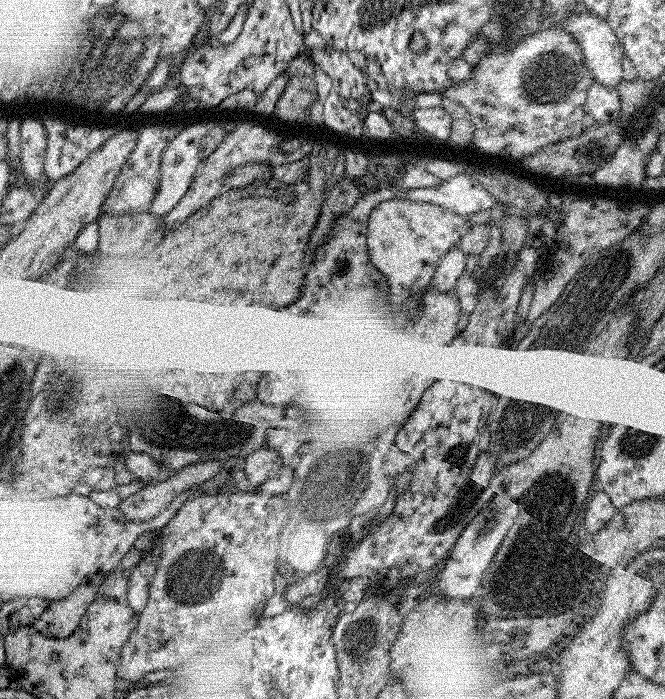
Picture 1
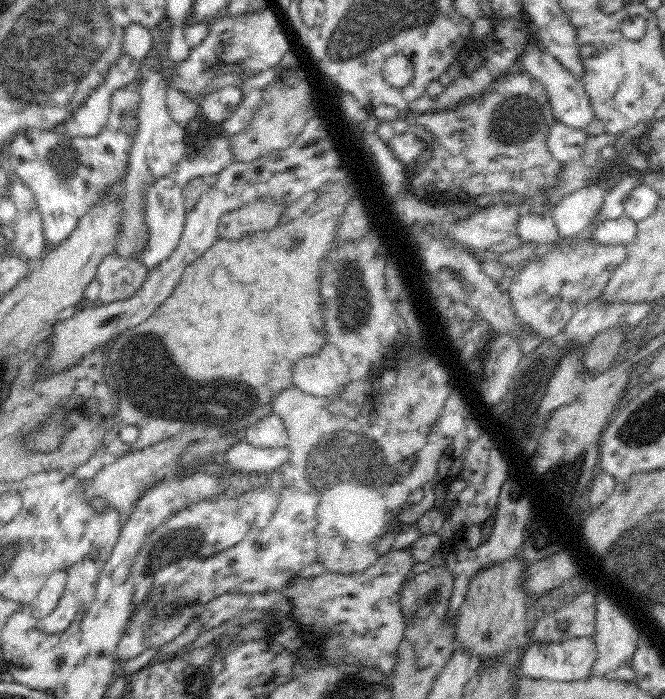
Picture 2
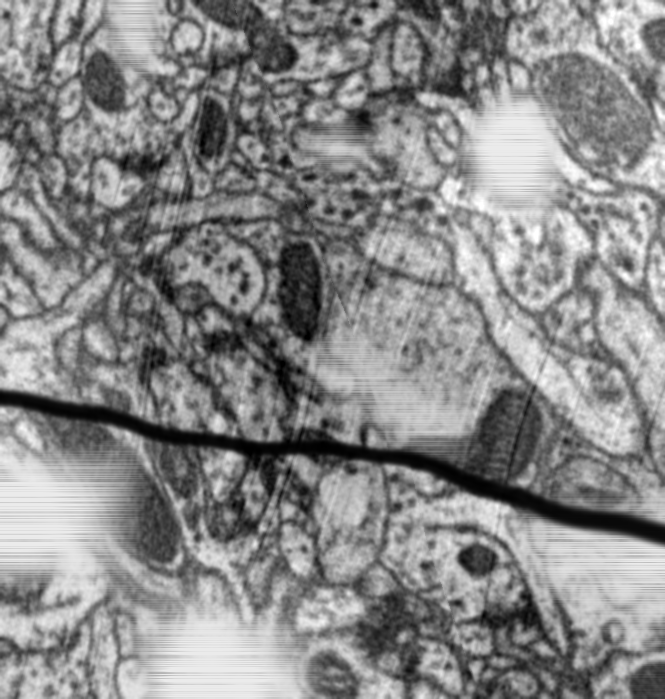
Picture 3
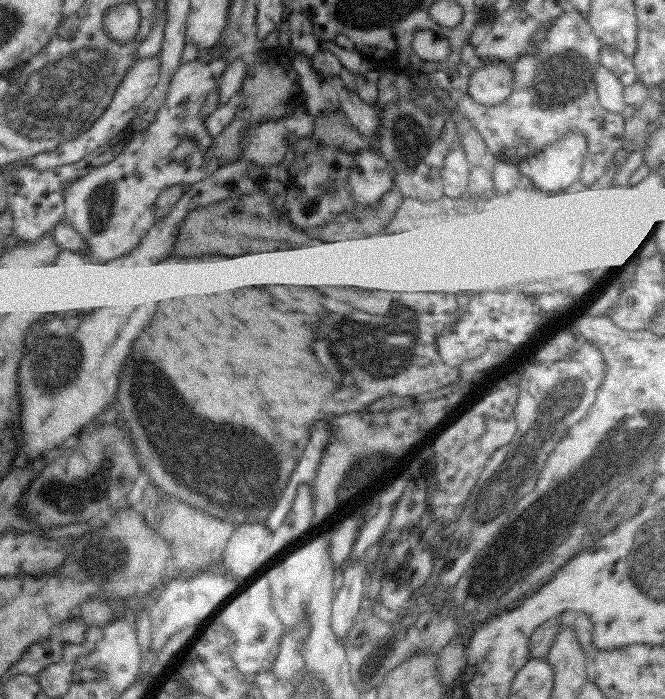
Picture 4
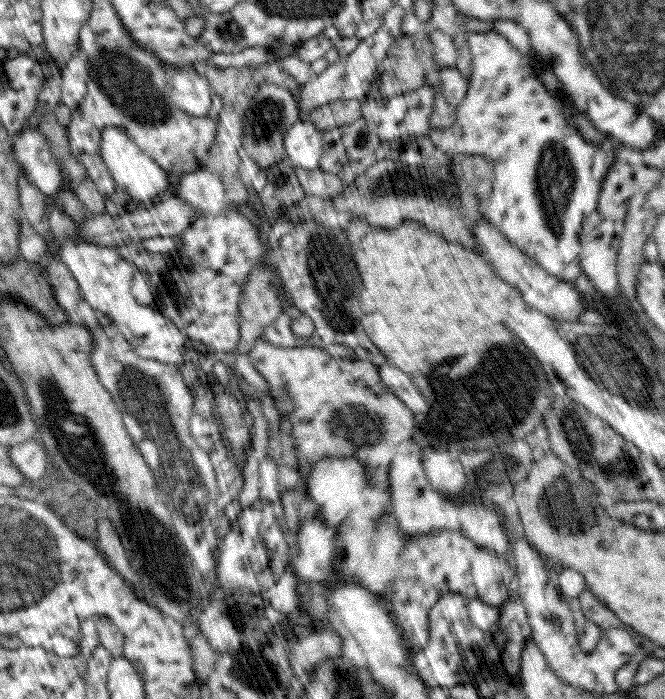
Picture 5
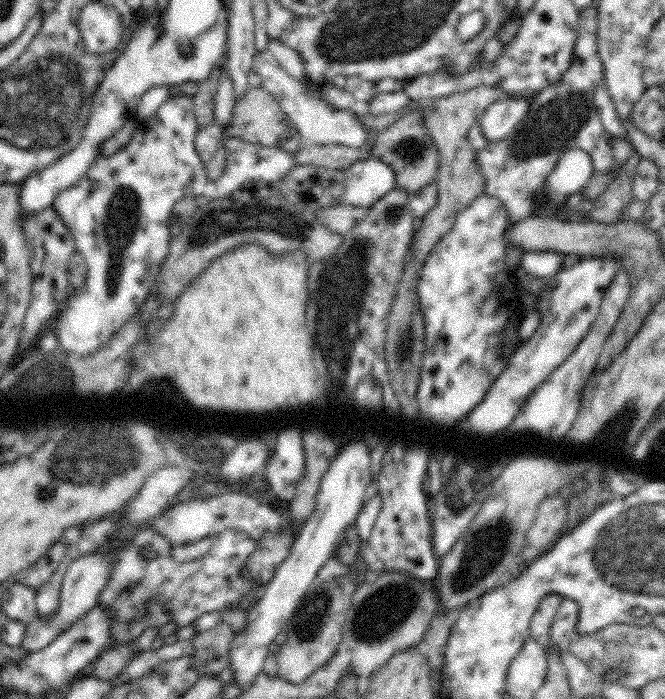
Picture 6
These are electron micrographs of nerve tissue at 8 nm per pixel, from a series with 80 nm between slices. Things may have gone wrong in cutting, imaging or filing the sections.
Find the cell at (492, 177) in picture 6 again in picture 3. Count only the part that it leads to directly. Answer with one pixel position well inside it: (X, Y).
(116, 115)

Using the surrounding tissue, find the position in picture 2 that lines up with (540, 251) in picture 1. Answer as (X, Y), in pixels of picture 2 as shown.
(480, 346)

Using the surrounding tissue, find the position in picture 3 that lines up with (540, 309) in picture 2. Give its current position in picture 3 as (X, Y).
(63, 287)

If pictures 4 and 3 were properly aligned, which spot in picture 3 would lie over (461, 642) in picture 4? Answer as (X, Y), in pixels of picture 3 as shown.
(174, 607)

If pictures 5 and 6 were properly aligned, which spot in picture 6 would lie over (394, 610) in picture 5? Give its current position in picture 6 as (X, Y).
(284, 549)

